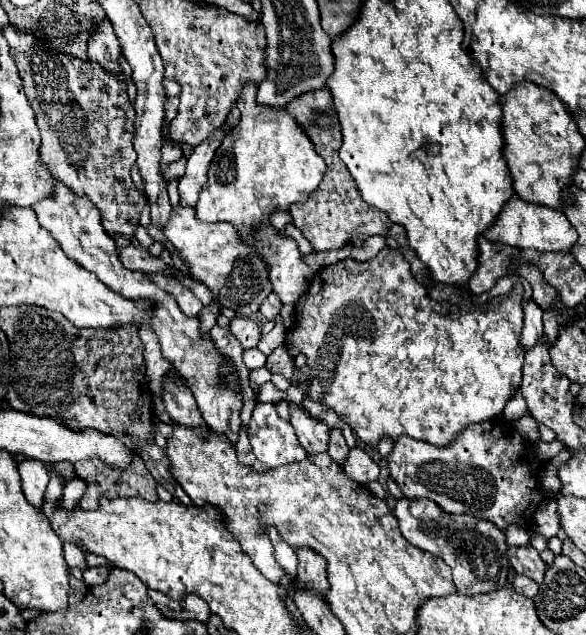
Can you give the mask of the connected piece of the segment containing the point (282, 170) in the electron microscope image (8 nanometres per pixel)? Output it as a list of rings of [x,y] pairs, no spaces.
[[[253,86],[241,92],[239,110],[241,122],[217,148],[195,212],[203,222],[231,222],[245,240],[253,240],[261,248],[261,254],[269,258],[273,292],[283,304],[295,304],[301,292],[309,288],[311,274],[299,258],[295,240],[273,228],[269,214],[273,210],[287,210],[293,202],[307,200],[317,190],[327,166],[299,122],[285,108],[257,104]]]

